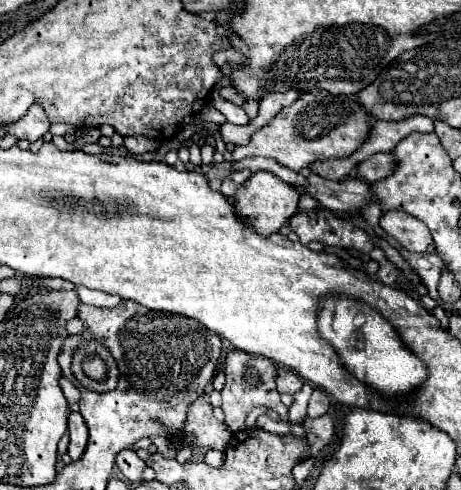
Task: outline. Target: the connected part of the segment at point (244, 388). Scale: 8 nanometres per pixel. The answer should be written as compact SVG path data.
M231 351L225 359L225 377L227 377L227 383L221 391L221 395L223 395L221 409L225 411L225 423L233 433L243 431L247 413L259 405L273 409L275 413L279 413L281 421L287 421L287 407L281 403L279 393L275 389L277 367L273 365L271 359L263 359L261 355L251 355L245 351Z

